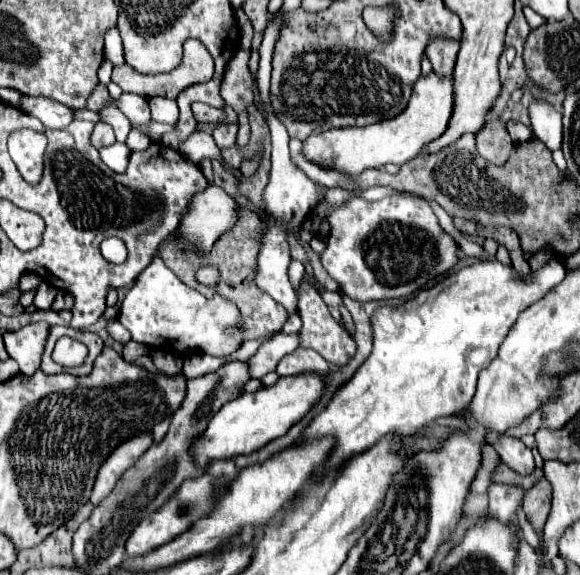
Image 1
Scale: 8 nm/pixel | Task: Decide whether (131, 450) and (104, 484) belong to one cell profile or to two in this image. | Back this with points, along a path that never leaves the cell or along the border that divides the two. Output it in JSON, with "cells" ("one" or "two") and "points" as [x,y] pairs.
{"cells":"one","points":[[105,474]]}

